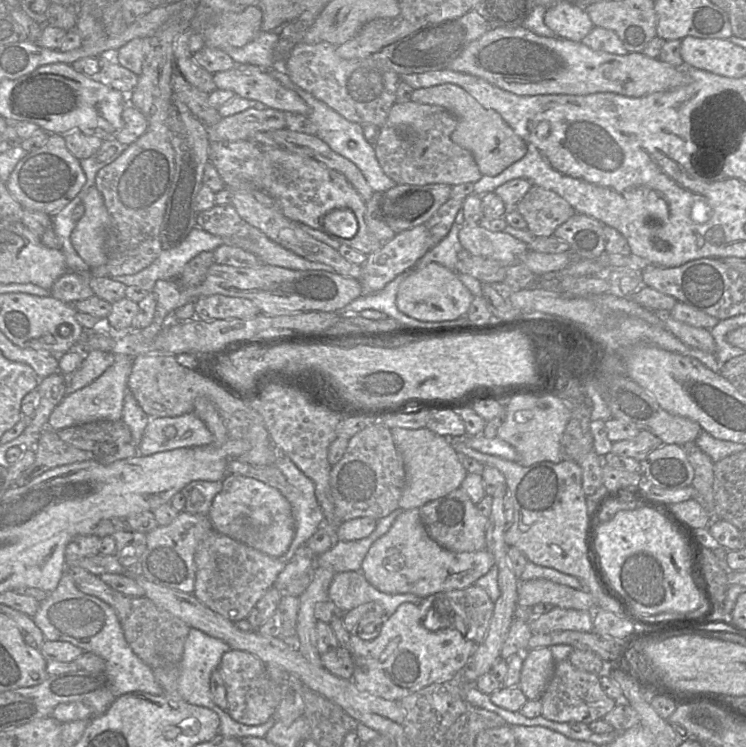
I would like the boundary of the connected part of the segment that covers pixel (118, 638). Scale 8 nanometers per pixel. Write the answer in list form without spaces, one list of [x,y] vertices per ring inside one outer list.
[[[63,571],[57,588],[40,603],[32,620],[46,640],[67,641],[84,652],[102,657],[105,661],[104,673],[116,698],[130,692],[163,695],[152,668],[134,653],[126,641],[116,611],[99,598],[81,592],[66,571]]]

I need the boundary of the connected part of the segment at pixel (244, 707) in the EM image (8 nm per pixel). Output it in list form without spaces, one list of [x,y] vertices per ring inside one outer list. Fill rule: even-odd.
[[[231,648],[222,655],[218,670],[226,688],[227,711],[234,720],[255,726],[273,717],[280,703],[281,687],[272,683],[265,663],[249,652]]]

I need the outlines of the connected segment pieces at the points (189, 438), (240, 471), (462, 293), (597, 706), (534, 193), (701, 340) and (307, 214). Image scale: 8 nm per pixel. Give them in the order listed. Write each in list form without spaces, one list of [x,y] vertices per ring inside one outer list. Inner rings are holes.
[[[193,412],[152,418],[143,431],[137,454],[150,456],[179,448],[205,446],[213,441],[206,425]]]
[[[280,454],[277,460],[268,466],[256,466],[237,459],[229,459],[228,474],[250,477],[274,487],[279,490],[291,504],[292,514],[295,520],[295,535],[288,551],[283,557],[278,559],[287,562],[295,554],[296,550],[300,546],[307,544],[311,536],[323,526],[323,514],[315,496],[315,486],[313,482],[296,467],[288,456]]]
[[[440,264],[415,268],[399,285],[396,306],[403,314],[423,322],[443,322],[466,316],[474,296],[457,273]]]
[[[568,659],[557,662],[554,675],[540,700],[542,716],[554,722],[591,722],[603,719],[615,706],[614,699],[606,695],[601,687],[599,675],[578,669]]]
[[[534,185],[516,204],[515,210],[525,219],[527,230],[536,237],[553,236],[554,231],[576,213],[574,208],[557,193]]]
[[[656,312],[663,322],[663,327],[676,336],[685,345],[715,354],[716,344],[710,330],[696,328],[675,320],[669,312]]]
[[[281,147],[264,151],[263,156],[264,171],[270,179],[267,193],[279,203],[286,217],[320,230],[340,244],[352,247],[366,255],[377,251],[382,246],[383,243],[368,230],[366,225],[367,202],[342,173],[311,157]],[[334,209],[350,209],[354,212],[358,221],[358,231],[353,238],[341,238],[325,228],[324,217]]]

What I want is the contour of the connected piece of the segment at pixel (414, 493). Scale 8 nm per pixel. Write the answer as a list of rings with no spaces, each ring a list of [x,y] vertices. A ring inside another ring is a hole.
[[[395,427],[390,431],[402,456],[405,470],[405,484],[399,499],[400,509],[404,511],[419,509],[426,503],[460,488],[468,472],[448,438],[437,435],[427,428],[413,430]]]

